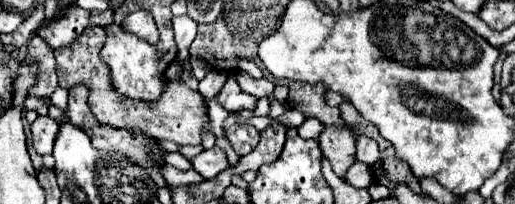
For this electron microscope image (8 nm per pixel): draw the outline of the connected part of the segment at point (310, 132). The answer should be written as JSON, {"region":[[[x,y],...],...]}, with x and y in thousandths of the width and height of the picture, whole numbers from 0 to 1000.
{"region":[[[596,578],[581,627],[581,667],[592,676],[592,686],[619,686],[619,657],[623,657],[623,627],[627,608],[616,588],[616,578]]]}

